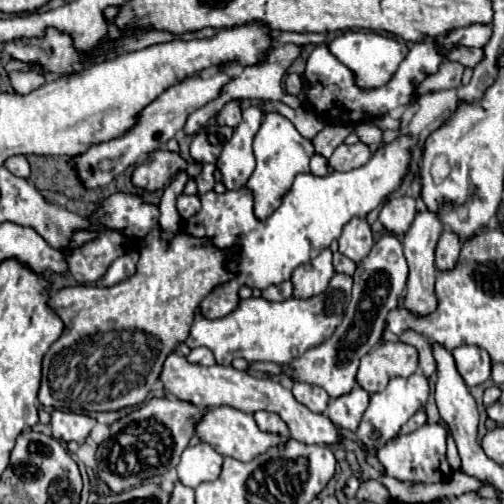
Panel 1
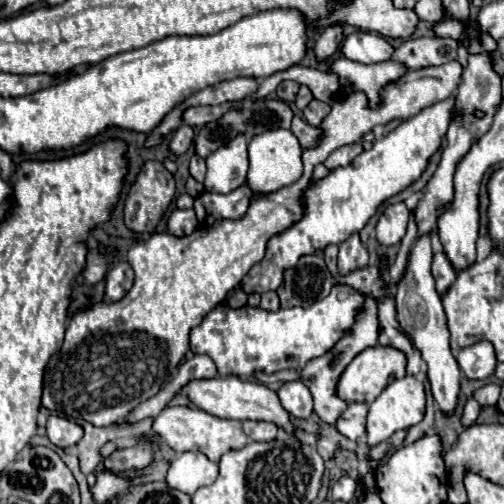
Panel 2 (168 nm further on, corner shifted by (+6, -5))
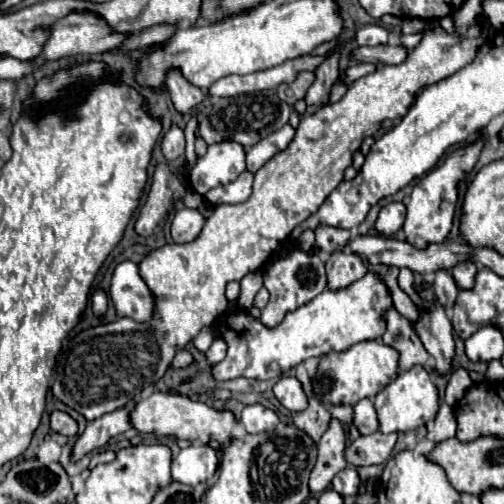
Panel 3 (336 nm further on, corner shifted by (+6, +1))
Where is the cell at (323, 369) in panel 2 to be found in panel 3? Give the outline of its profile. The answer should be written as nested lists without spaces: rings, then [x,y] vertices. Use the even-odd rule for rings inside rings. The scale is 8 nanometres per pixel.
[[[332,419],[326,433],[322,435],[318,443],[318,463],[310,473],[310,491],[322,493],[330,487],[336,473],[348,467],[348,461],[344,461],[344,449],[346,449],[346,435],[344,427],[338,419]]]

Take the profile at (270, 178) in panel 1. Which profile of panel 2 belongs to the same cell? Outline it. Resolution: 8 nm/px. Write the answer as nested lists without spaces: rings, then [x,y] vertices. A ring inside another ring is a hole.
[[[276,129],[276,131],[264,131],[264,135],[252,137],[248,143],[248,157],[250,157],[250,169],[248,169],[248,185],[254,193],[272,193],[284,185],[292,185],[302,175],[302,147],[294,133],[290,129]]]

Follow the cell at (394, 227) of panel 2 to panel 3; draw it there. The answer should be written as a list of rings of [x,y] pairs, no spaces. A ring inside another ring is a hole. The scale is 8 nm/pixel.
[[[388,203],[380,209],[378,219],[376,219],[376,231],[384,237],[392,237],[396,235],[402,225],[404,225],[404,215],[406,215],[406,207],[404,203]]]

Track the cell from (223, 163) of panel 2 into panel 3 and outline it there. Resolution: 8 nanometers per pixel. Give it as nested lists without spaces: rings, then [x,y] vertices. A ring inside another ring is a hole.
[[[222,141],[210,145],[204,159],[198,159],[188,175],[188,187],[200,195],[206,191],[232,183],[244,169],[244,147],[236,141]]]

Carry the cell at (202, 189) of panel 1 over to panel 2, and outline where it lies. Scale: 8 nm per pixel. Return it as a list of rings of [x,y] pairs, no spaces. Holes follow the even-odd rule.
[[[194,155],[194,157],[190,159],[190,175],[192,175],[196,181],[202,181],[202,179],[204,179],[204,171],[206,171],[204,159],[198,157],[198,155]]]

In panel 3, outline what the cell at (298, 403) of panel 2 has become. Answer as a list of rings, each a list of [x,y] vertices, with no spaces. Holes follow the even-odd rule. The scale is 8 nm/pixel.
[[[282,377],[276,385],[274,385],[274,395],[276,399],[292,413],[304,411],[308,407],[308,399],[306,393],[302,389],[302,383],[296,377]]]

